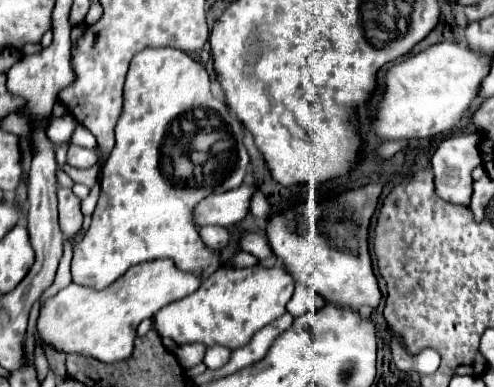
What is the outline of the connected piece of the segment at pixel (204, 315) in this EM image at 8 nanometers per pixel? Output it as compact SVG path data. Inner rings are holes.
M220 265L208 279L202 281L202 289L164 306L154 317L154 327L160 337L172 337L178 345L204 343L206 347L224 345L230 351L246 345L250 337L286 313L286 303L294 293L294 279L282 267L266 269L256 267L224 267Z

